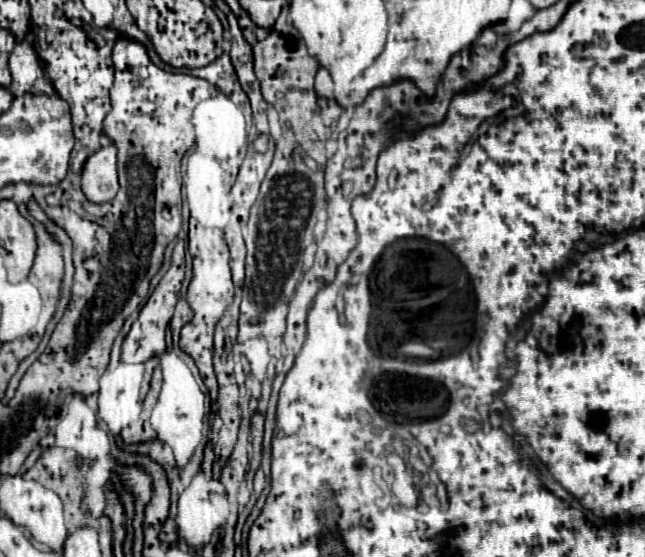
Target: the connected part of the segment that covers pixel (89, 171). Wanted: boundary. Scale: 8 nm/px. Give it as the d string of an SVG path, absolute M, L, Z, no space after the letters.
M109 144L97 150L93 156L87 158L83 166L83 192L85 196L95 202L103 204L115 198L119 190L117 182L117 146Z

